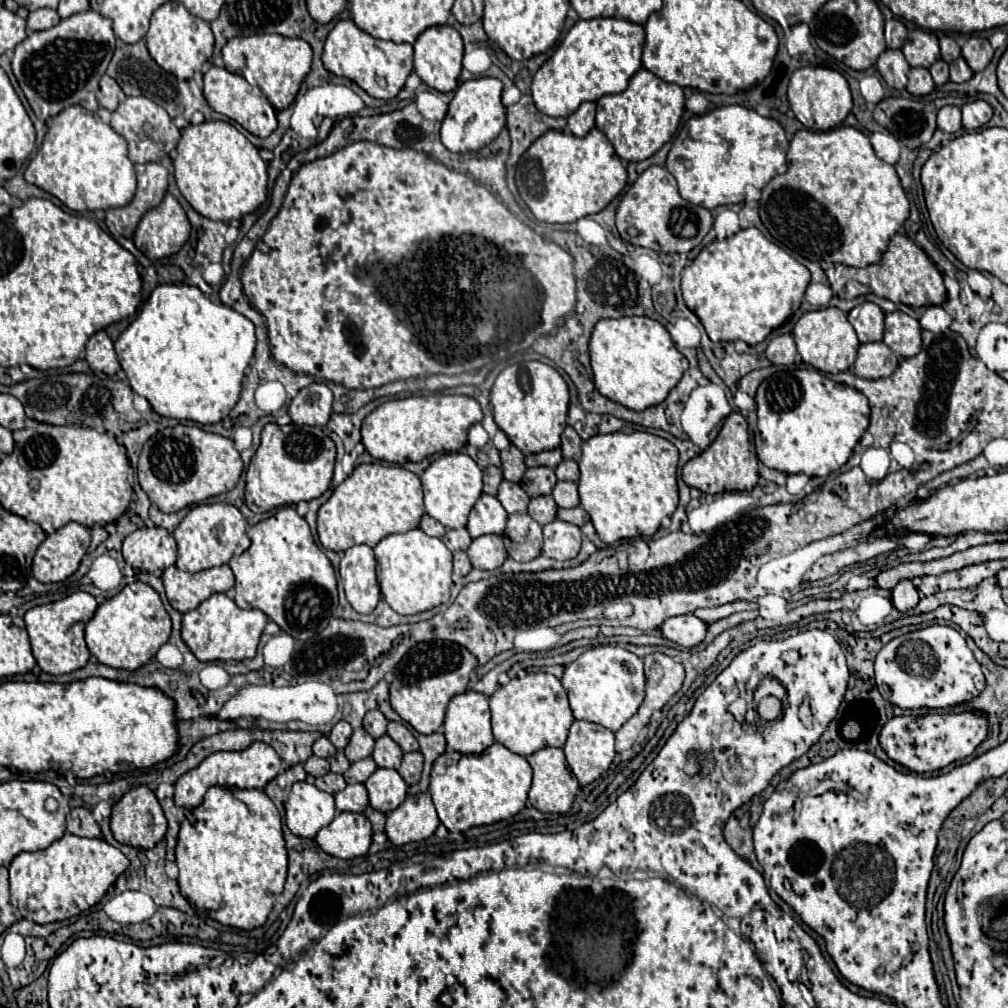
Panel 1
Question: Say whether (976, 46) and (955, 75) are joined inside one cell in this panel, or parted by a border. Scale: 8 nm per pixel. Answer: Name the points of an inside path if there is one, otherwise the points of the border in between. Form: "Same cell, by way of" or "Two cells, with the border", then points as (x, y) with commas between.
Two cells, with the border (961, 55), (966, 59), (968, 66), (970, 66), (970, 68), (976, 73), (976, 75)

